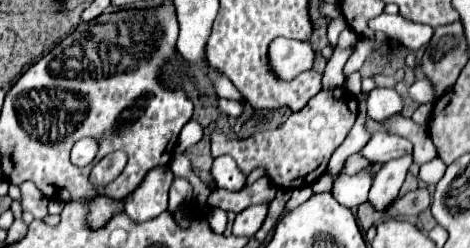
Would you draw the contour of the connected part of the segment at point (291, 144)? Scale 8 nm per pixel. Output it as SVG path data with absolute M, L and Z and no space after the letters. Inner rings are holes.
M345 88L323 90L309 100L309 104L287 118L287 122L275 130L257 132L243 140L227 138L221 130L211 132L211 156L219 158L229 154L235 158L239 168L249 174L253 168L267 168L267 176L279 188L303 188L311 186L319 176L325 174L327 162L333 150L345 140L357 116L357 100Z

